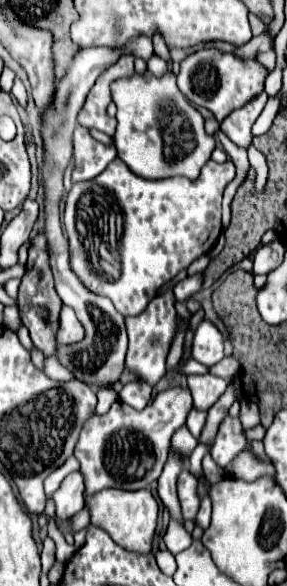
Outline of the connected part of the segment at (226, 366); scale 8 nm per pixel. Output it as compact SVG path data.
M234 355L224 357L220 363L216 363L216 365L210 369L212 375L216 375L216 377L224 377L224 379L228 379L228 381L230 381L232 377L240 375L240 371L242 371L242 365L238 365L238 359L236 359Z

